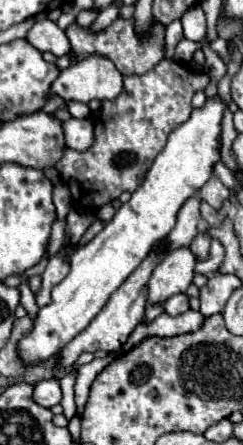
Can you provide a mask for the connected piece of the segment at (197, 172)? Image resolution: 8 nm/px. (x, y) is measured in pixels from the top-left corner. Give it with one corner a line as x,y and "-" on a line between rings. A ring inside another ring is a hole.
219,94
207,98
201,108
193,108
191,118
169,134
165,148
157,154
145,176
145,182
131,194
131,200
117,210
117,214
91,242
75,248
71,256
71,272
51,292
53,302
39,310
33,330
19,340
19,354
23,362
31,364
55,356
59,348
85,330
107,304
109,296
151,252
153,244
163,240
173,230
183,202
211,178
213,166
219,162
221,120
225,108
227,104

